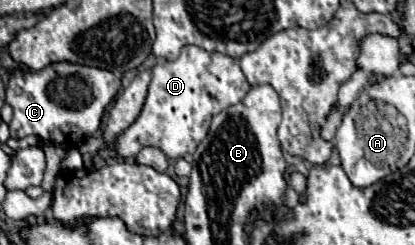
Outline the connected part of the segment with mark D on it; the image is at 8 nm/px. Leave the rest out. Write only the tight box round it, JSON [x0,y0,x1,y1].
[115,46,249,160]

